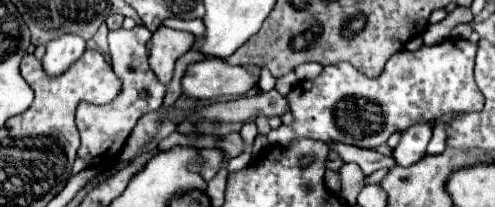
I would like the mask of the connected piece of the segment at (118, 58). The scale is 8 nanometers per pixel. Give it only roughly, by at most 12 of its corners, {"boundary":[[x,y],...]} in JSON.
{"boundary":[[146,27],[108,33],[122,91],[80,103],[72,173],[108,167],[167,86],[148,65]]}

